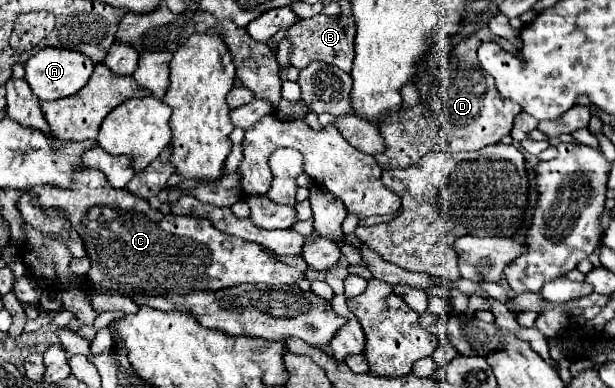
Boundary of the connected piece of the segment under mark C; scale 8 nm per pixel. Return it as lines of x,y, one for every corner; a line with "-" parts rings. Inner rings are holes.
84,168
74,176
72,188
56,188
56,186
36,186
36,206
52,214
52,208
64,208
72,228
82,236
86,254
90,258
88,278
104,286
106,290
116,290
122,296
132,298
132,294
148,294
148,296
184,296
196,290
220,290
230,288
244,282
262,282
262,284
296,284
306,270
306,262
302,256
276,256
264,246
254,242
244,242
242,238
228,236
212,226
206,218
196,216
174,216
162,214
160,210
152,210
150,204
128,190
116,190
108,186
104,174
96,168

